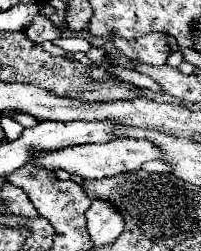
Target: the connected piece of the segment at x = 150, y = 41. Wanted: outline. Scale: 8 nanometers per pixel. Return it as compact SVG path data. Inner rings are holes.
M118 33L112 35L112 43L116 49L120 49L128 59L142 61L148 65L164 65L166 57L170 55L170 47L166 43L164 33L146 33L134 41L124 41L124 37L118 37Z

